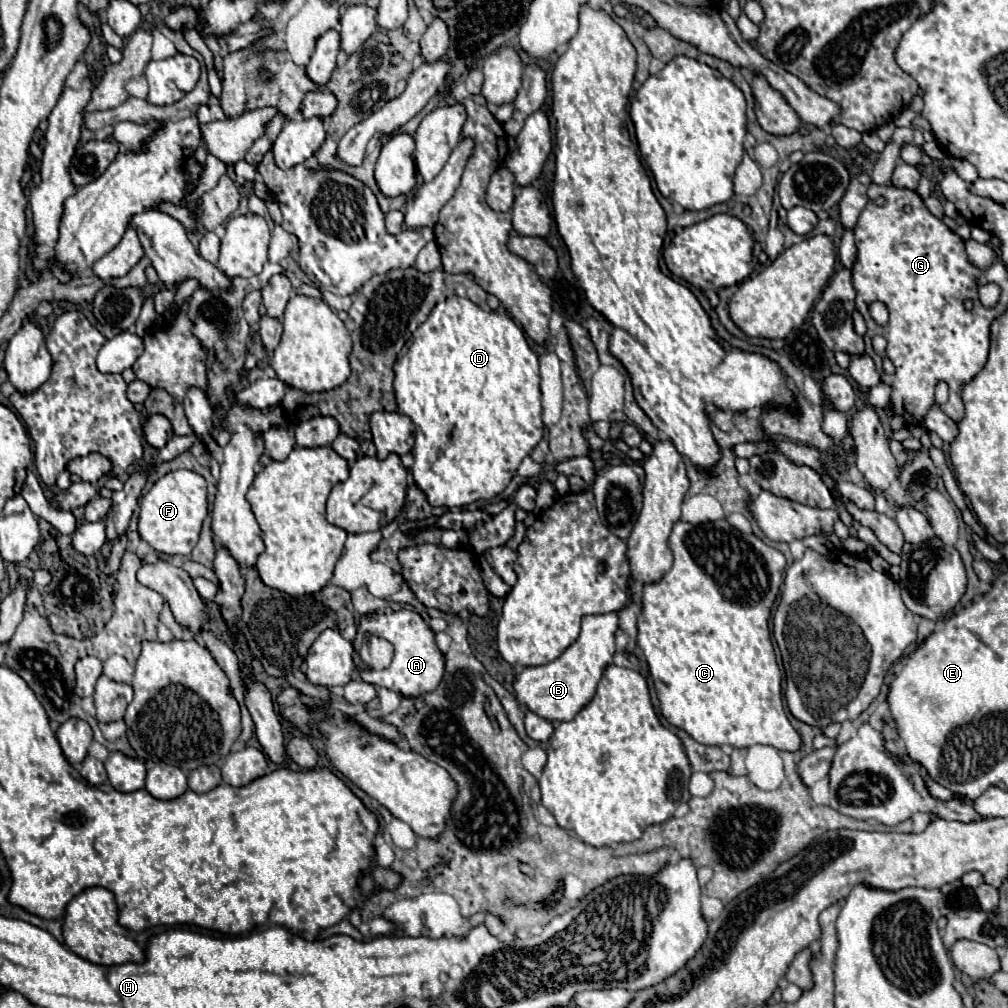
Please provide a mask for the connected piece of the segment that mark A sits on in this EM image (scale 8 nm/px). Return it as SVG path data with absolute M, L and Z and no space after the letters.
M400 609L396 613L376 613L376 615L364 615L360 625L360 631L378 635L394 645L394 659L390 667L382 671L360 671L360 677L372 685L386 687L390 691L396 691L404 697L420 697L424 693L430 693L436 689L436 685L442 681L444 675L444 655L434 643L432 629L424 623L424 619L416 611Z

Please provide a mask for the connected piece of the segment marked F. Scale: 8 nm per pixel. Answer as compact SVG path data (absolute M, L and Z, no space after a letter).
M188 469L170 471L160 477L142 497L138 517L140 537L148 541L148 545L158 553L190 555L190 551L198 543L202 521L208 515L206 505L206 481L202 475Z

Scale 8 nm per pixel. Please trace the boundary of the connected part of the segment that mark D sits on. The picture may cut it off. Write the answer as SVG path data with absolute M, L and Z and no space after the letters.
M450 297L450 299L442 301L442 303L438 303L430 311L428 319L412 333L412 337L408 341L408 349L402 353L402 357L396 359L394 373L396 373L394 389L396 389L398 411L402 415L408 415L414 421L414 425L416 425L416 431L414 431L416 445L412 447L412 455L414 455L412 477L414 477L416 485L426 493L428 503L434 505L434 507L462 507L462 505L470 505L474 501L490 501L490 499L494 499L498 493L502 493L506 489L506 485L514 477L514 473L516 473L518 465L522 463L522 459L526 455L530 455L530 451L542 439L544 425L542 425L538 355L528 345L528 339L526 339L524 331L504 311L484 311L482 307L478 307L476 303L472 303L470 299L464 299L464 297Z

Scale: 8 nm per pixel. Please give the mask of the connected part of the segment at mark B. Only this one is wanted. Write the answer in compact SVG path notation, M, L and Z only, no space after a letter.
M586 615L582 619L580 637L554 661L536 667L524 667L514 679L516 699L524 709L540 713L548 721L572 721L596 693L596 685L616 653L614 633L618 629L618 615Z

